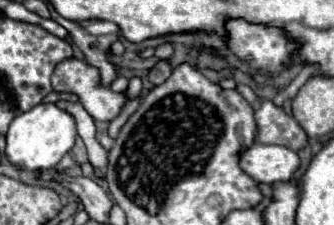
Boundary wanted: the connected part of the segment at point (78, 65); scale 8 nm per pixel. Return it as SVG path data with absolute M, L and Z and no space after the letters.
M67 58L57 64L51 86L55 92L75 94L93 120L113 120L125 106L125 94L101 86L99 70L85 60Z

